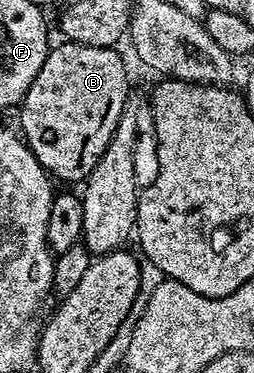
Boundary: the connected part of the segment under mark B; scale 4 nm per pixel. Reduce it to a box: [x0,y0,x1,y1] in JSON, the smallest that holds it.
[20,41,130,183]

